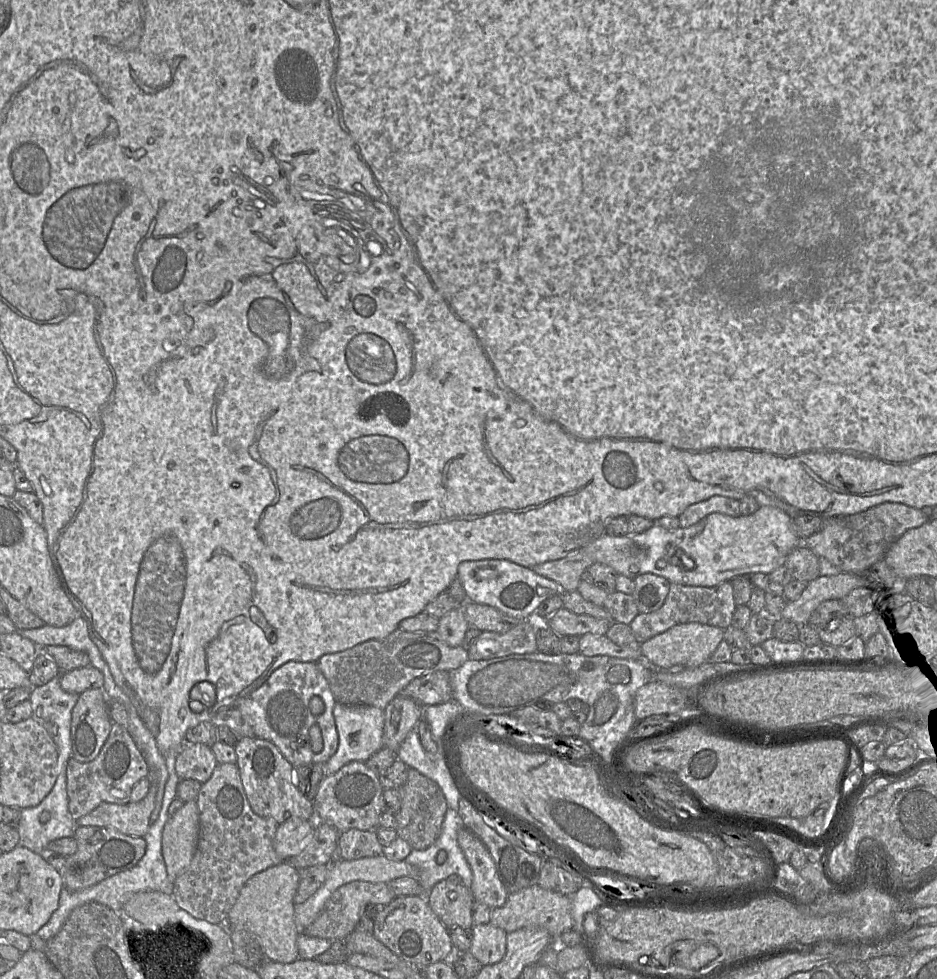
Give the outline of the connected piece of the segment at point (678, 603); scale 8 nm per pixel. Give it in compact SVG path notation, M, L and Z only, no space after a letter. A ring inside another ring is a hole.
M723 582L713 587L688 586L671 583L663 605L656 611L640 613L629 624L639 644L665 632L669 628L681 624L696 622L726 629L731 625L736 604L731 582Z

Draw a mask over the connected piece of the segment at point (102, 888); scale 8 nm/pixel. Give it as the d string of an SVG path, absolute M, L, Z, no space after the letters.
M176 773L169 774L167 783L165 785L164 797L158 818L149 826L147 833L143 837L146 841L146 851L139 862L131 869L117 873L79 892L72 892L64 886L60 894L58 910L55 910L49 921L39 929L37 936L45 941L49 940L61 930L69 915L75 908L89 902L98 902L109 907L115 912L122 914L123 904L127 898L134 893L157 891L172 895L174 883L168 878L165 862L162 855L162 832L167 820L170 818L168 813L169 806L171 802L177 798L176 788L180 780L181 779Z

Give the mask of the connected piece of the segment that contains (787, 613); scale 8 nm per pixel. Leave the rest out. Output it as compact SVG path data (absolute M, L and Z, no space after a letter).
M840 573L831 576L818 576L806 584L802 594L793 601L787 601L778 617L790 620L799 626L807 624L811 613L826 600L841 600L857 589L870 589L863 585L857 576Z

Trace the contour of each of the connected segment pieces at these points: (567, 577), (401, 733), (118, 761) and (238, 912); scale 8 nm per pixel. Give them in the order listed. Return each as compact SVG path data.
M575 550L562 559L538 564L532 569L537 574L560 584L562 593L576 591L583 573L593 563L584 550Z
M395 696L384 709L383 747L397 752L422 718L422 707L413 699Z
M112 723L109 736L98 756L88 763L78 762L71 757L67 764L66 776L68 811L74 820L78 820L102 803L129 803L135 784L149 777L149 766L128 730Z
M283 861L253 875L244 884L234 905L229 910L225 927L227 930L244 930L258 938L267 958L279 963L291 963L299 958L297 936L301 932L295 922L294 896L300 881L299 870Z

